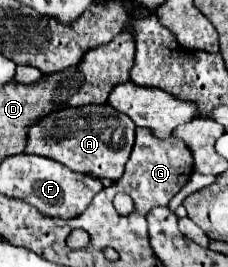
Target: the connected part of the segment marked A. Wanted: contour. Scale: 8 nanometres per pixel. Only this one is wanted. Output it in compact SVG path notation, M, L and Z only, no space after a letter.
M108 104L62 108L28 126L24 152L52 158L82 174L118 180L124 174L124 166L134 146L134 132L136 124L126 114L120 114Z

